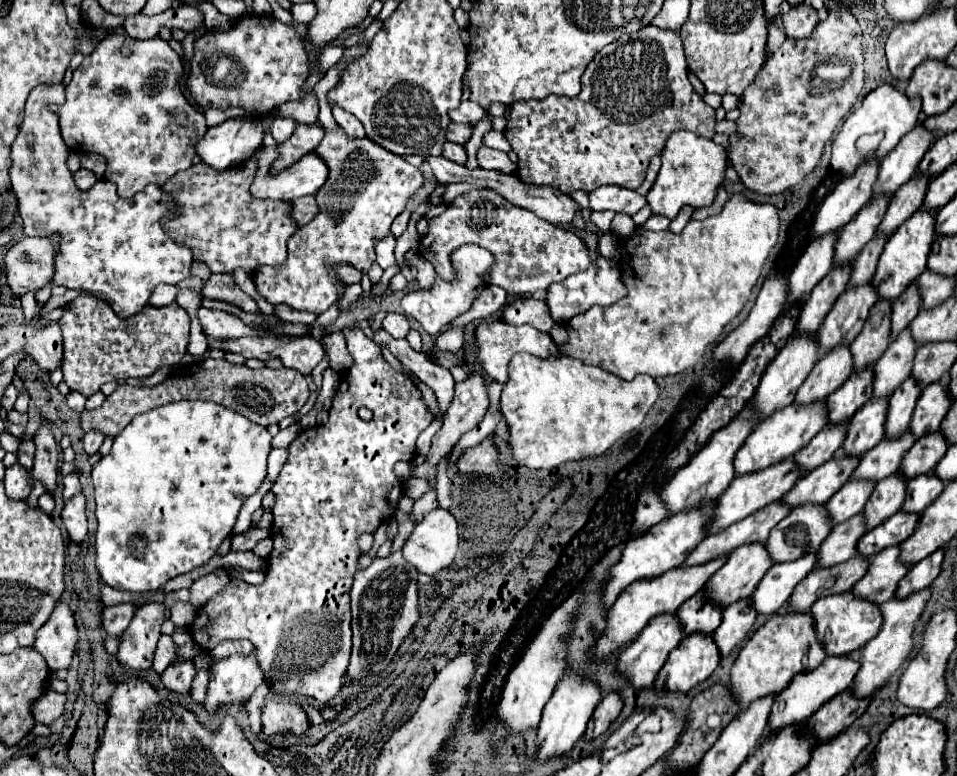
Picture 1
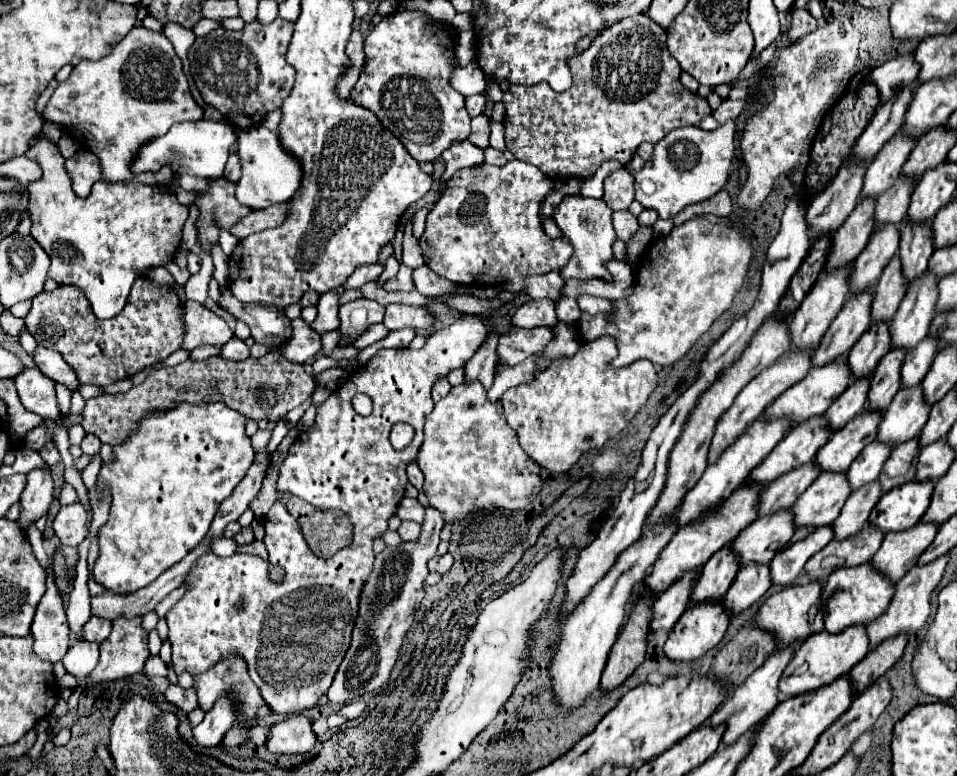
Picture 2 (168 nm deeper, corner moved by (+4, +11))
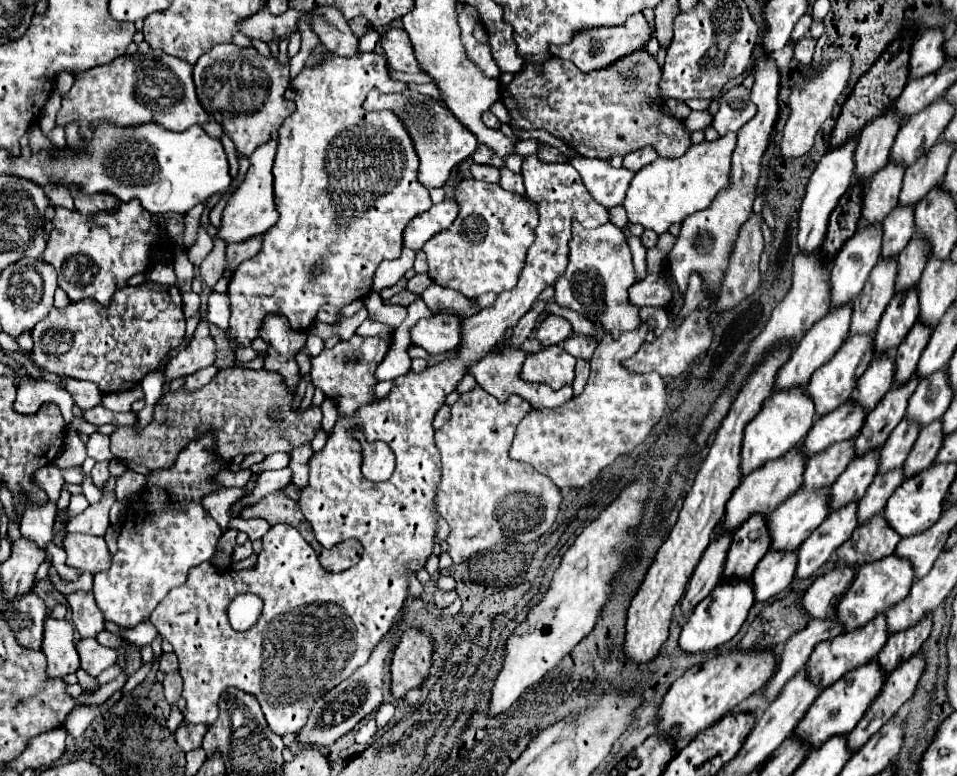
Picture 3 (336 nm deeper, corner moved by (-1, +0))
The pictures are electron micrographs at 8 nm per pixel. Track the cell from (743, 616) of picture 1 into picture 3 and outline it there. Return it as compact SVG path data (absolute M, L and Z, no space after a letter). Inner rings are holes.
M770 552L758 562L750 578L756 602L766 602L790 586L796 570L794 556L796 552Z

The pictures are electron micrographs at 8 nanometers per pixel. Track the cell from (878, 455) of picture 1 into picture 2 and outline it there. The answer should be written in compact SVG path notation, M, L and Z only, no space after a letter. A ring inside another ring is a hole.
M921 385L901 387L891 405L883 411L877 441L887 445L899 445L921 433L929 419L931 405L923 397Z

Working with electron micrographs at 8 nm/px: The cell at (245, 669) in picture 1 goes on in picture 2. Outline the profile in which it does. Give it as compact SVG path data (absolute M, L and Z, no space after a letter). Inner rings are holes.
M229 697L217 701L217 705L205 713L205 719L201 725L193 729L193 737L197 745L201 747L217 747L225 733L233 727L233 721L237 719L237 711L233 703L229 703Z

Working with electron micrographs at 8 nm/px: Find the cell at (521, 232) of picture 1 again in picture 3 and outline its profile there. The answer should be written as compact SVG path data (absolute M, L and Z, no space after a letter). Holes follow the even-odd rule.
M474 178L462 180L456 186L456 202L460 212L454 224L438 234L434 234L426 244L424 252L428 258L428 276L446 288L458 290L466 298L474 298L486 292L506 292L512 290L526 264L526 252L534 242L534 228L538 226L538 206L528 196L518 196L516 192L504 192L498 184L478 182Z

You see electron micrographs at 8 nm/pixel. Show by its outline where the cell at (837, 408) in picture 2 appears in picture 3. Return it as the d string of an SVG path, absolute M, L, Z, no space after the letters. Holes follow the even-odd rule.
M890 354L874 358L870 368L864 372L862 380L858 380L852 402L862 406L866 412L874 410L874 406L882 400L882 396L892 388L894 378L894 360Z

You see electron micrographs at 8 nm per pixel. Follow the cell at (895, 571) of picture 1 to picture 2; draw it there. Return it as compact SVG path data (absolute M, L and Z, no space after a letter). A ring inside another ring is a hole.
M923 521L911 529L887 533L871 563L891 581L899 581L913 565L917 565L921 553L931 545L935 535L937 525Z

